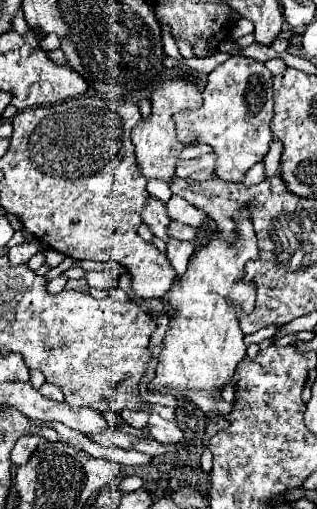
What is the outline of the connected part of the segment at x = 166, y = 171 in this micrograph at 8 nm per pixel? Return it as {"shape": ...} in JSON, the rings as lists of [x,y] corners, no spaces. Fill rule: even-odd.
{"shape":[[[172,79],[164,81],[162,87],[158,87],[152,97],[152,117],[144,119],[134,127],[132,131],[132,143],[136,147],[136,159],[138,159],[138,169],[146,179],[162,179],[170,183],[176,175],[176,163],[180,161],[180,151],[186,147],[178,137],[176,137],[176,121],[174,115],[186,109],[196,109],[202,105],[202,95],[194,83],[188,79]]]}

